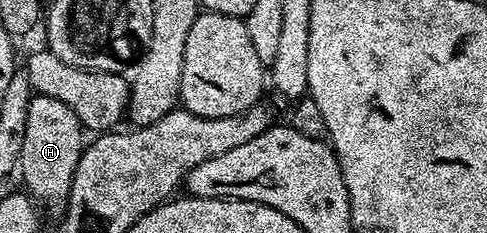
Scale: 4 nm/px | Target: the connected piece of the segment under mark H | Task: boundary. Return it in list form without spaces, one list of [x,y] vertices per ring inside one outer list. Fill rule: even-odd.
[[[35,94],[30,99],[28,120],[24,120],[24,148],[20,148],[17,169],[20,174],[22,170],[25,193],[43,211],[46,209],[50,214],[65,215],[74,173],[84,149],[82,134],[82,121],[72,108],[68,108],[68,104],[60,104],[60,100],[52,100],[52,96],[43,94]]]

